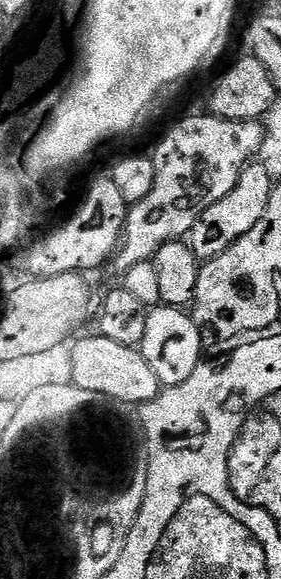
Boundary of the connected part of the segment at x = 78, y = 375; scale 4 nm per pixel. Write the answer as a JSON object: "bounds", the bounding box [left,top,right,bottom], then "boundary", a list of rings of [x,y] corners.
{"bounds":[70,335,159,404],"boundary":[[[104,335],[96,336],[72,342],[70,355],[72,384],[79,386],[83,391],[98,392],[99,395],[105,395],[113,400],[125,400],[127,403],[141,404],[157,396],[159,392],[157,376],[155,371],[151,371],[147,359],[140,351],[131,345],[115,343],[115,339],[107,339]]]}

